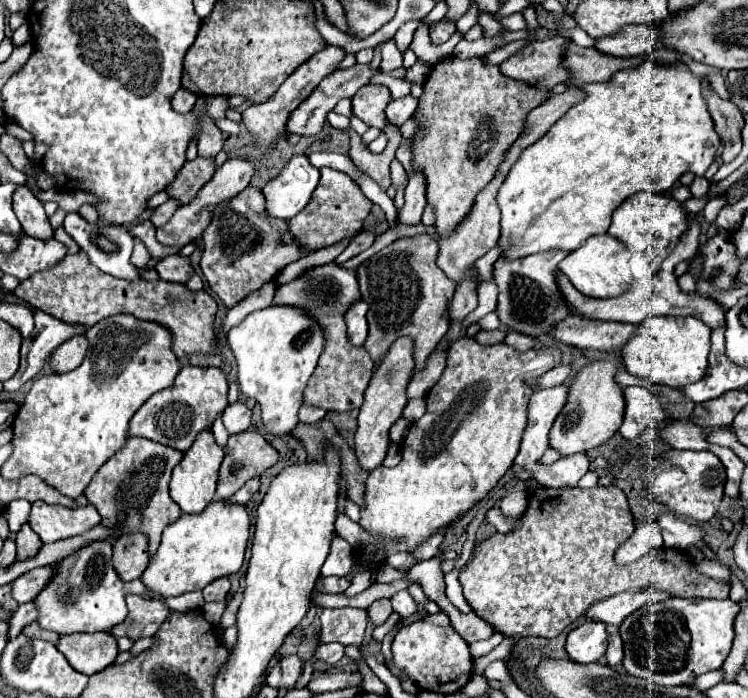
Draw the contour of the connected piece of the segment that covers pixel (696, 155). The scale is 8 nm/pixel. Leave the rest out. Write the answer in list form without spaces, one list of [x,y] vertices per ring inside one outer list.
[[[646,61],[644,65],[640,67],[634,67],[634,69],[626,69],[626,71],[620,71],[616,73],[610,81],[604,81],[604,83],[588,83],[586,87],[586,101],[574,105],[562,119],[558,119],[558,123],[554,123],[550,127],[550,131],[540,137],[534,145],[530,145],[528,149],[522,151],[522,155],[518,157],[518,161],[514,163],[514,167],[510,169],[510,173],[506,175],[500,191],[498,191],[498,209],[502,211],[502,231],[500,231],[500,239],[498,239],[498,245],[500,245],[500,259],[508,259],[508,261],[514,261],[514,259],[522,259],[522,257],[528,257],[528,255],[534,255],[534,253],[542,253],[542,251],[550,251],[550,249],[562,249],[566,253],[572,253],[576,251],[590,235],[600,235],[600,233],[606,233],[610,223],[612,223],[612,213],[614,209],[624,201],[628,199],[630,195],[638,193],[638,191],[652,191],[652,193],[666,193],[670,191],[682,173],[686,171],[692,171],[696,175],[704,175],[708,171],[708,167],[712,165],[714,157],[716,157],[716,151],[720,147],[720,137],[714,129],[714,121],[708,113],[708,107],[706,107],[706,101],[702,97],[702,89],[700,89],[700,79],[696,75],[692,75],[688,71],[688,67],[684,63],[676,63],[672,67],[664,67],[664,65],[654,65],[654,61]]]

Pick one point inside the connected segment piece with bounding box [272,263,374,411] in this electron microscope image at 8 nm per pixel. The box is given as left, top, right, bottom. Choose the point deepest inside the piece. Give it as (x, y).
(325, 293)

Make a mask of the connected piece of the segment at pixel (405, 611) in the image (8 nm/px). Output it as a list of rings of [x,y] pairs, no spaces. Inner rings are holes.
[[[398,591],[394,597],[390,599],[392,608],[397,612],[402,618],[407,618],[416,612],[416,603],[408,591]]]

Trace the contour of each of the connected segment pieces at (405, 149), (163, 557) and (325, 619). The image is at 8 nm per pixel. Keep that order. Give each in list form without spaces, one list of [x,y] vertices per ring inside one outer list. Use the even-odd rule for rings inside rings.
[[[414,137],[403,139],[395,154],[396,158],[402,163],[408,176],[412,174],[412,143],[414,143]]]
[[[212,501],[206,507],[206,513],[200,513],[198,517],[190,517],[184,513],[178,521],[170,523],[164,529],[158,553],[142,573],[142,581],[150,591],[164,597],[182,595],[188,591],[202,591],[208,583],[240,571],[248,539],[250,515],[246,505]]]
[[[324,609],[320,615],[322,631],[320,631],[320,643],[338,641],[342,645],[360,645],[364,639],[364,629],[368,623],[366,609]]]

